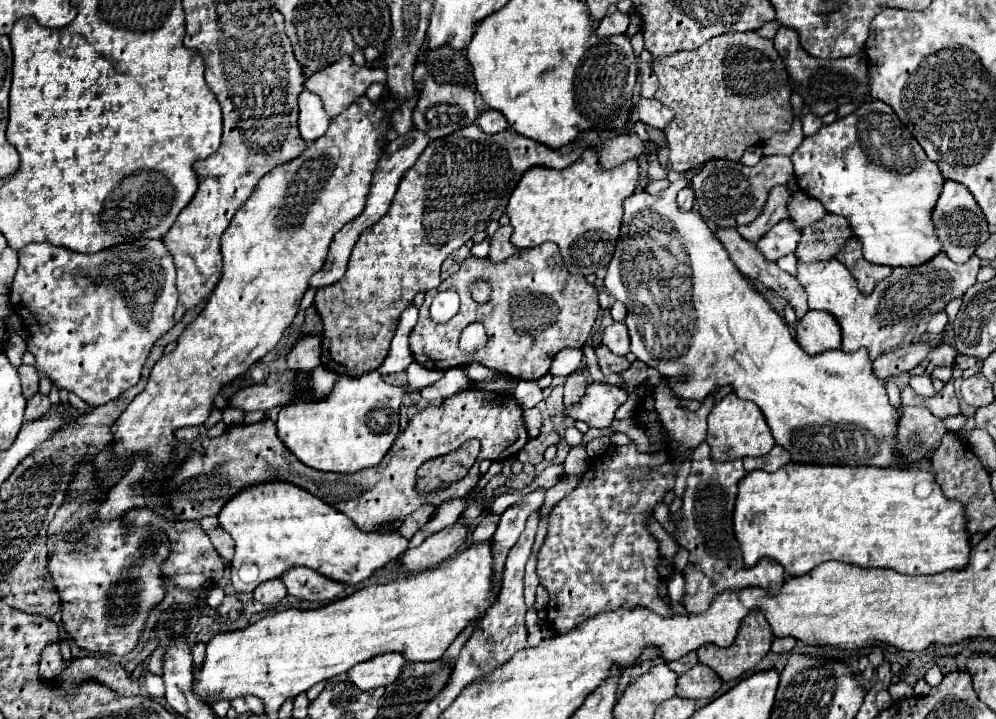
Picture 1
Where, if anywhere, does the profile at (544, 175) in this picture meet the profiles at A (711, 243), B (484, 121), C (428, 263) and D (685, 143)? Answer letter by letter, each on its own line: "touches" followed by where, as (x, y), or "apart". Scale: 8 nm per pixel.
A: touches (620, 227)
B: apart
C: touches (542, 166)
D: apart

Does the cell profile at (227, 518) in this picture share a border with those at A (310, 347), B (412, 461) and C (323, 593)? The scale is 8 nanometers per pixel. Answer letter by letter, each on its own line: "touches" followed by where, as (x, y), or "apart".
A: apart
B: touches (312, 494)
C: touches (316, 572)

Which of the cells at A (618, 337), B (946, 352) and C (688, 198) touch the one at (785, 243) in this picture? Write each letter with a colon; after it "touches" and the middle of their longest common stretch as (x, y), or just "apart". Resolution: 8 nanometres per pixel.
A: apart
B: apart
C: apart

